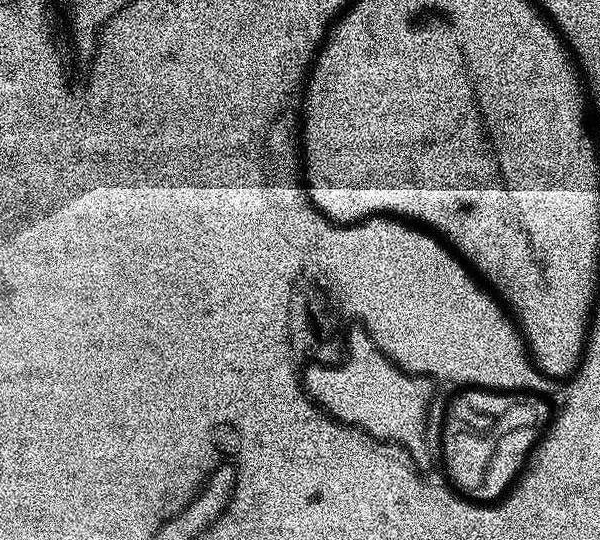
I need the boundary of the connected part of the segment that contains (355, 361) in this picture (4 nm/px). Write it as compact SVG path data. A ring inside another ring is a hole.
M356 323L346 333L346 356L339 363L312 363L303 370L302 384L313 401L330 417L342 419L344 424L360 429L380 441L390 441L406 449L417 469L431 470L432 452L428 446L428 415L434 400L434 381L431 377L422 377L404 372L394 364L391 356L379 349L377 338L371 337L363 325Z

